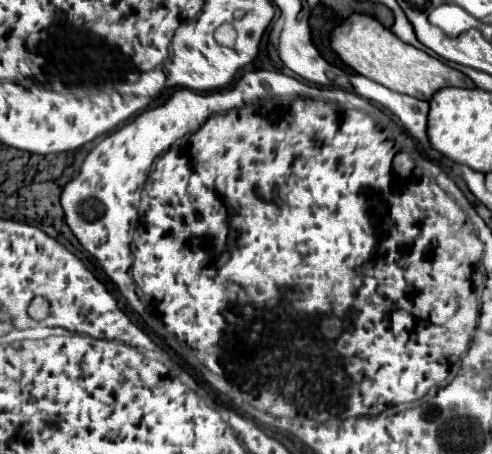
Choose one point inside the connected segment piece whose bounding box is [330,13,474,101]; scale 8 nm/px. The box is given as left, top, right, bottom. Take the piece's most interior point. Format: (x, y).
(367, 46)

